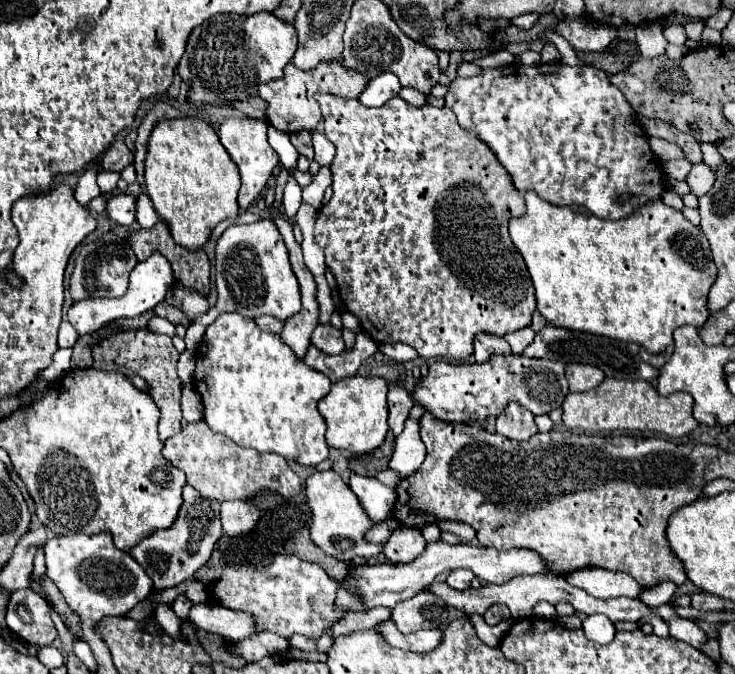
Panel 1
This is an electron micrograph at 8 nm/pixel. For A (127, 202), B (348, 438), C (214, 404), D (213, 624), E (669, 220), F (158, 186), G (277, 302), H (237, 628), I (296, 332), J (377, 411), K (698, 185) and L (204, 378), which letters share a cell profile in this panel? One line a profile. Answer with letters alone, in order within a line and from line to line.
A
B J
C L
D H
E
F
G
I
K

